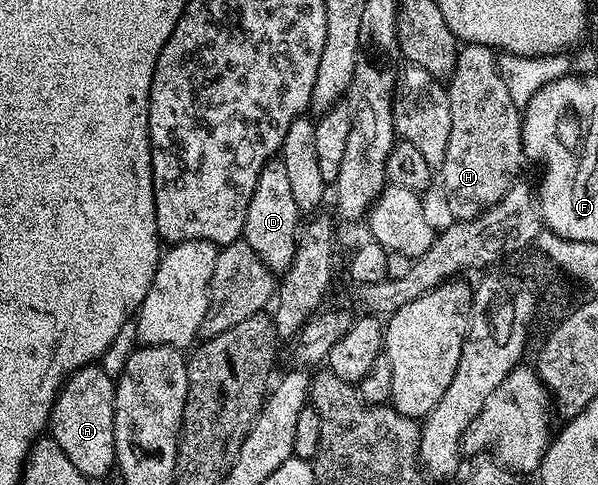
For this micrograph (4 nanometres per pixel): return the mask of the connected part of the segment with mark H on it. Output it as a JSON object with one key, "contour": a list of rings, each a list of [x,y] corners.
{"contour":[[[469,43],[459,48],[459,56],[457,63],[453,69],[450,79],[445,83],[447,96],[449,97],[449,113],[453,116],[453,121],[449,128],[449,146],[445,148],[445,161],[442,167],[438,168],[437,175],[443,178],[443,195],[447,198],[447,207],[452,211],[455,219],[472,219],[481,214],[485,209],[489,209],[495,203],[500,203],[505,197],[505,193],[512,185],[517,182],[515,175],[519,171],[519,162],[524,162],[523,153],[523,123],[521,120],[520,104],[513,101],[513,97],[509,97],[509,89],[505,86],[505,81],[499,72],[499,60],[496,52],[490,47],[482,47],[480,43]]]}

